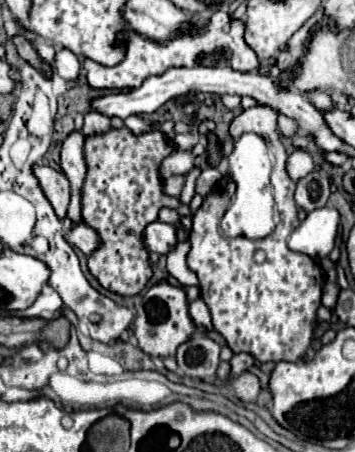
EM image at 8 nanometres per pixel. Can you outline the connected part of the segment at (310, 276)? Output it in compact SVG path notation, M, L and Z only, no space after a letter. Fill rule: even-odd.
M267 104L251 106L233 118L229 134L233 140L237 140L245 132L255 132L273 152L275 166L271 184L275 190L275 204L281 216L279 226L269 236L259 240L249 240L245 236L223 236L219 222L231 206L235 194L235 182L223 180L209 196L205 196L203 206L193 214L193 228L189 234L191 252L187 256L187 266L199 278L199 286L203 290L201 298L209 306L215 330L227 340L227 346L235 354L251 352L259 362L297 362L311 344L325 280L323 270L315 258L287 248L287 238L291 230L299 224L299 220L297 204L293 200L295 182L287 176L285 170L287 154L279 138L277 116L279 112ZM259 248L263 248L267 254L263 264L253 262L253 254Z

